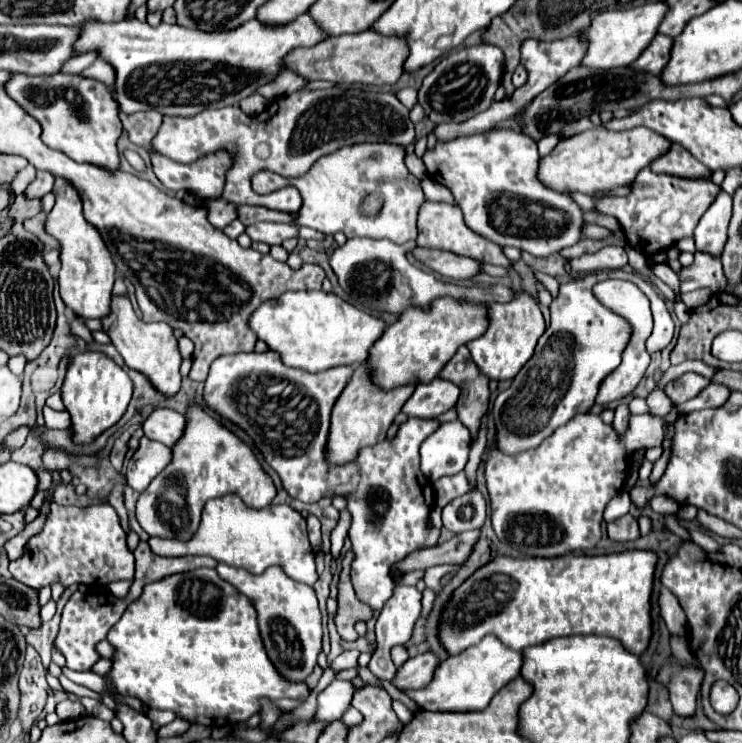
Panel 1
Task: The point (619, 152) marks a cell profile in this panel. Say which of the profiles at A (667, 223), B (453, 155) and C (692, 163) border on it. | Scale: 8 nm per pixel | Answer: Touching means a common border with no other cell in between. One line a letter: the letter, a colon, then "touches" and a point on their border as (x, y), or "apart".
A: touches (638, 174)
B: touches (545, 183)
C: touches (662, 155)

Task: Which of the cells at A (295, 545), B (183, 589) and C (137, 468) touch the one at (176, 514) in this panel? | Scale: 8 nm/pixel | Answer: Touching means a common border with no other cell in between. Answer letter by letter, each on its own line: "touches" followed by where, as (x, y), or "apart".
A: touches (201, 516)
B: apart
C: touches (159, 473)

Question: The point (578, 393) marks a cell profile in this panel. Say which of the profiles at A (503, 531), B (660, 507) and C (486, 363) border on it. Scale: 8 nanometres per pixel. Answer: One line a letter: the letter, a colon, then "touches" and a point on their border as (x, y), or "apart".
A: touches (543, 439)
B: apart
C: touches (532, 354)

